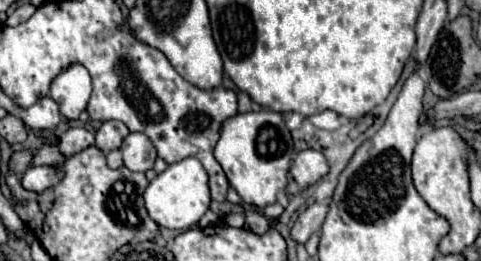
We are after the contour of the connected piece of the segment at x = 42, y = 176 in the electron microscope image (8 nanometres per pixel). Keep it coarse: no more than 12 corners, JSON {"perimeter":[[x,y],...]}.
{"perimeter":[[47,168],[27,170],[23,186],[43,192],[57,184],[59,172]]}

